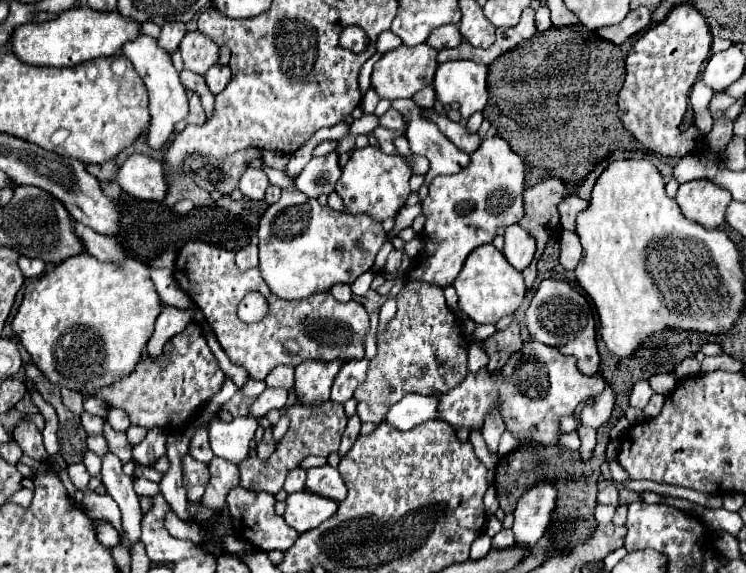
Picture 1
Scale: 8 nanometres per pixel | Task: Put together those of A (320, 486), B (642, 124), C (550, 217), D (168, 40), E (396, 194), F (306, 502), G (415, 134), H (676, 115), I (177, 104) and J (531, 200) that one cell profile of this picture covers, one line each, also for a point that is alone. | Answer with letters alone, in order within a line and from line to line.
A
B H
C J
D
E
F
G
I

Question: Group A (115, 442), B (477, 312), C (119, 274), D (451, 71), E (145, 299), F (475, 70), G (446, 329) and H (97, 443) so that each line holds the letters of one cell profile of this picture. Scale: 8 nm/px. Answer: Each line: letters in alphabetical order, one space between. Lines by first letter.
A
B
C E
D F
G
H

